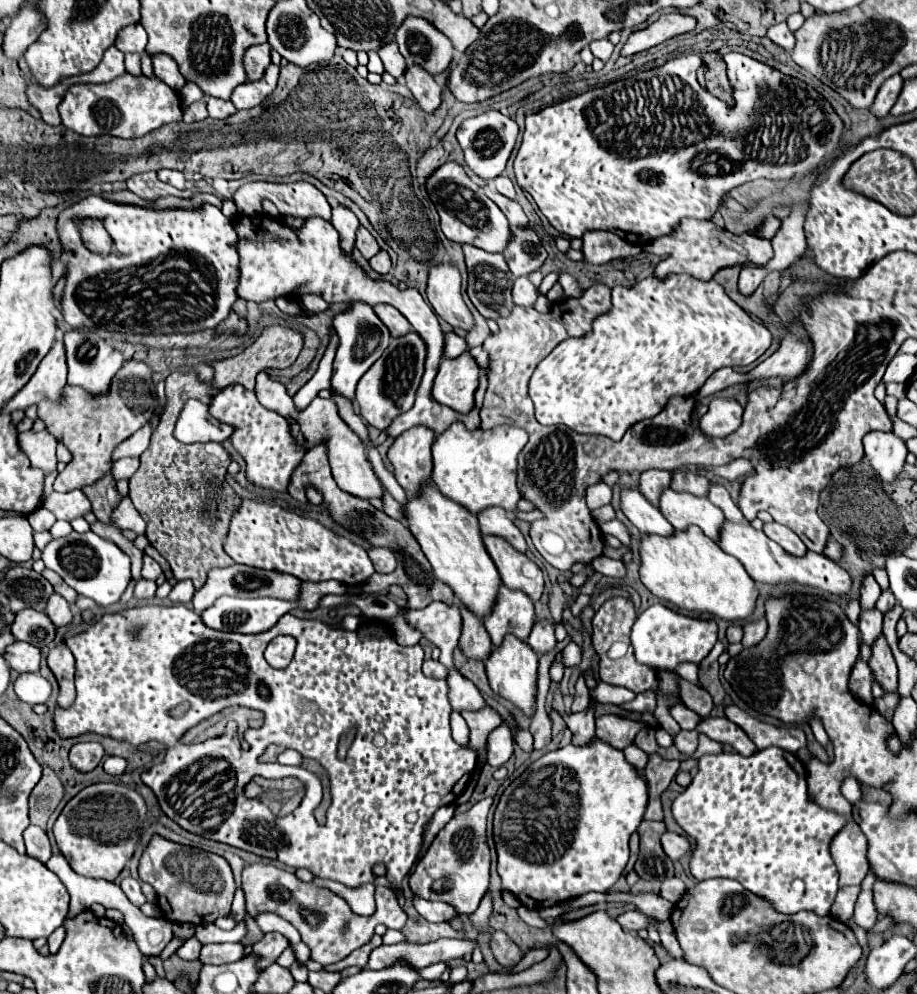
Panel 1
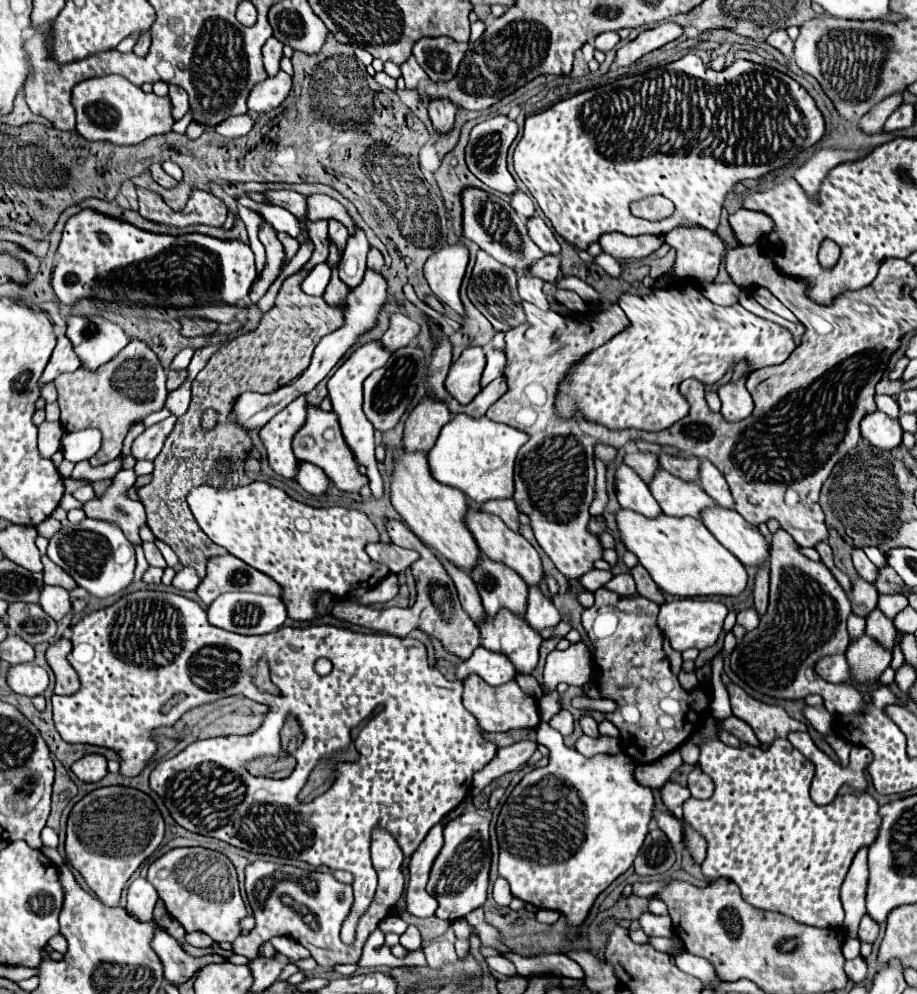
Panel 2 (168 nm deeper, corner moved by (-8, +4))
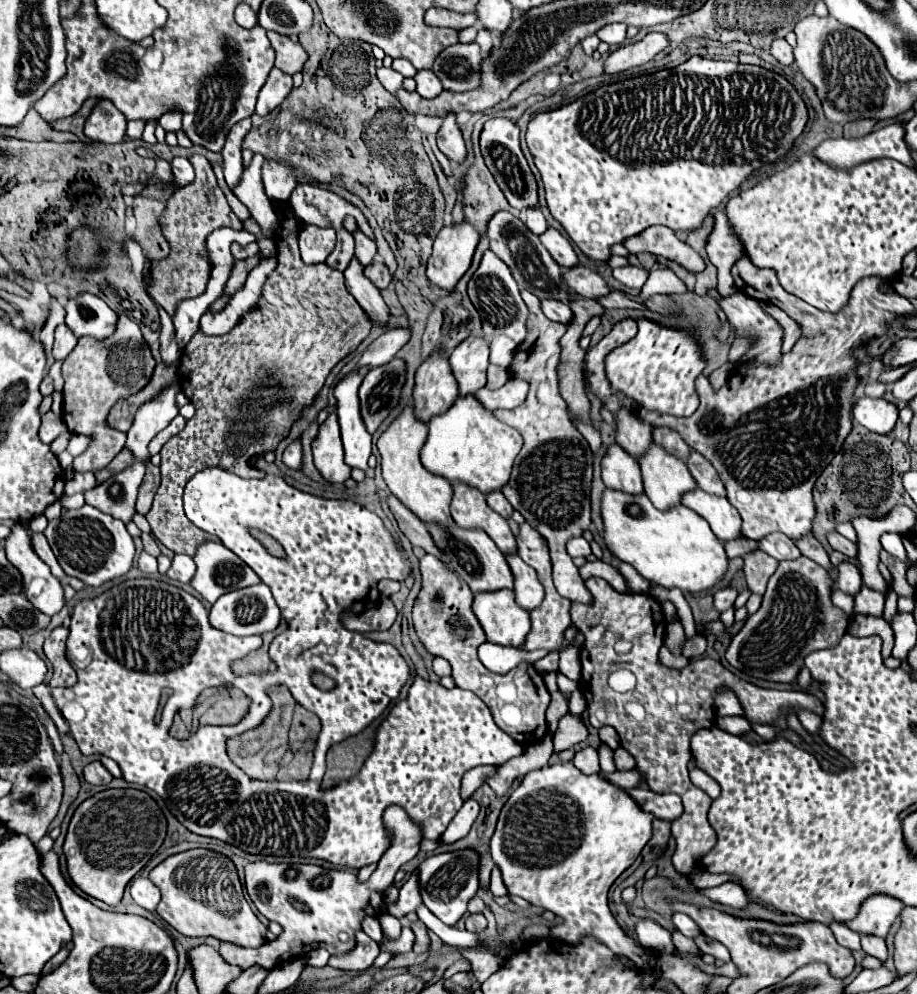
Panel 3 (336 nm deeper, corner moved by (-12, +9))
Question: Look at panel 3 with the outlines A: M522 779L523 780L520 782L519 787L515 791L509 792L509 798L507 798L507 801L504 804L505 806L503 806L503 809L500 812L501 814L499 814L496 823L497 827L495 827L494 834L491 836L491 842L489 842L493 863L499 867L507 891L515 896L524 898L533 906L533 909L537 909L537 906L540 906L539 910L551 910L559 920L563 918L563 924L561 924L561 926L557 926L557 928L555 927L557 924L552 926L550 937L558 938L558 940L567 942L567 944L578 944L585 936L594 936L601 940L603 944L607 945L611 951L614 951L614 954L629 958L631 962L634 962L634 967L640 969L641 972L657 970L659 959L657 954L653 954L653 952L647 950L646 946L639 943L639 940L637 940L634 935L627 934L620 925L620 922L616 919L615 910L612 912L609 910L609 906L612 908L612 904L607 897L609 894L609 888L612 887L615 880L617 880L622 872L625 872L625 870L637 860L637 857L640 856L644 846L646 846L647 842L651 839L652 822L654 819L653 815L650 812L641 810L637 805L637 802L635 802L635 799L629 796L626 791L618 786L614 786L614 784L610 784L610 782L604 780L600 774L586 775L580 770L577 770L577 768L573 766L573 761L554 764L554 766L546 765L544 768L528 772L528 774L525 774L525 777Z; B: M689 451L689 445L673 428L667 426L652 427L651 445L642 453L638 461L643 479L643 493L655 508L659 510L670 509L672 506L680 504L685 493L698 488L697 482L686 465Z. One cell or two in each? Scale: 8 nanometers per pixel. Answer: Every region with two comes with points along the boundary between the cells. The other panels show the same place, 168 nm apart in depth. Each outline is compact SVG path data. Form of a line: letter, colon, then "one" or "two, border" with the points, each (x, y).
A: one
B: two, border (652, 442), (655, 441), (662, 445), (685, 461)

